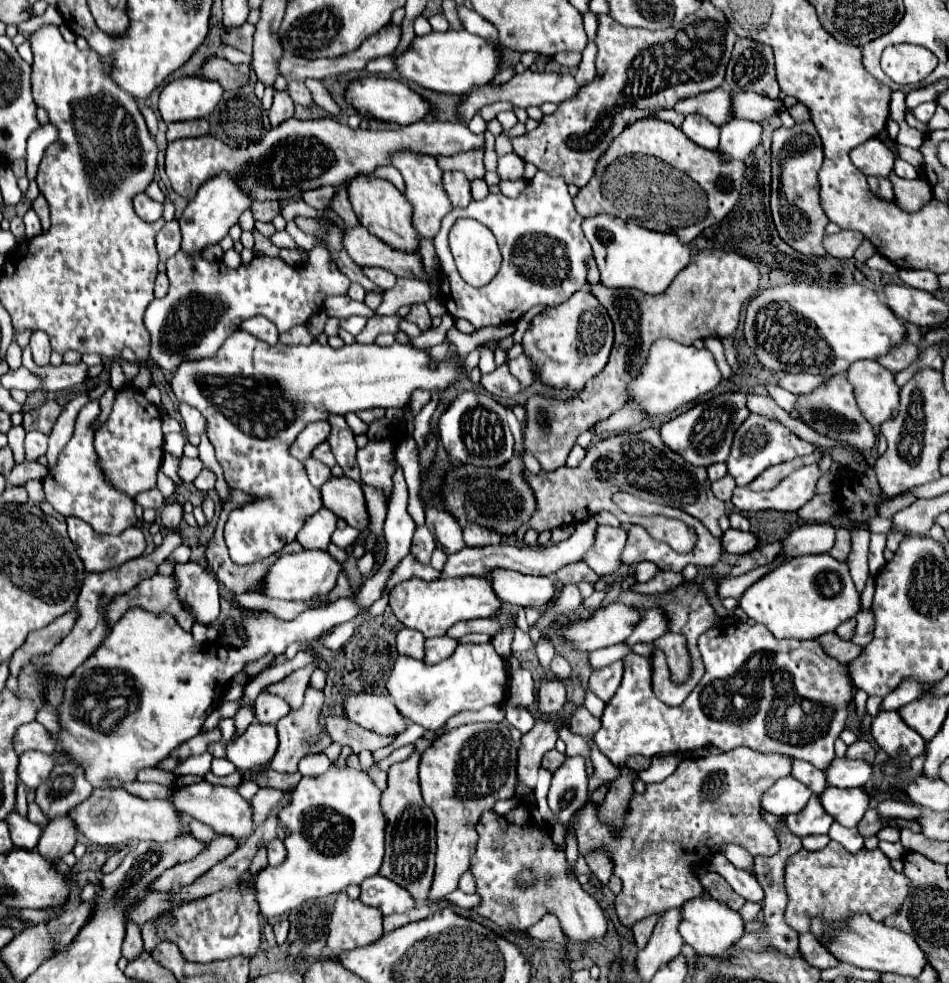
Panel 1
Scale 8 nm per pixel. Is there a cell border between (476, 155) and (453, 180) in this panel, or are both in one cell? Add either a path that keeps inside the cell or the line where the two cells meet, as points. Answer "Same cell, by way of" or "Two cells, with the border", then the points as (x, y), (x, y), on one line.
Two cells, with the border (443, 172), (449, 170), (462, 171), (462, 173), (465, 173), (466, 177), (468, 177), (468, 179), (471, 182)

